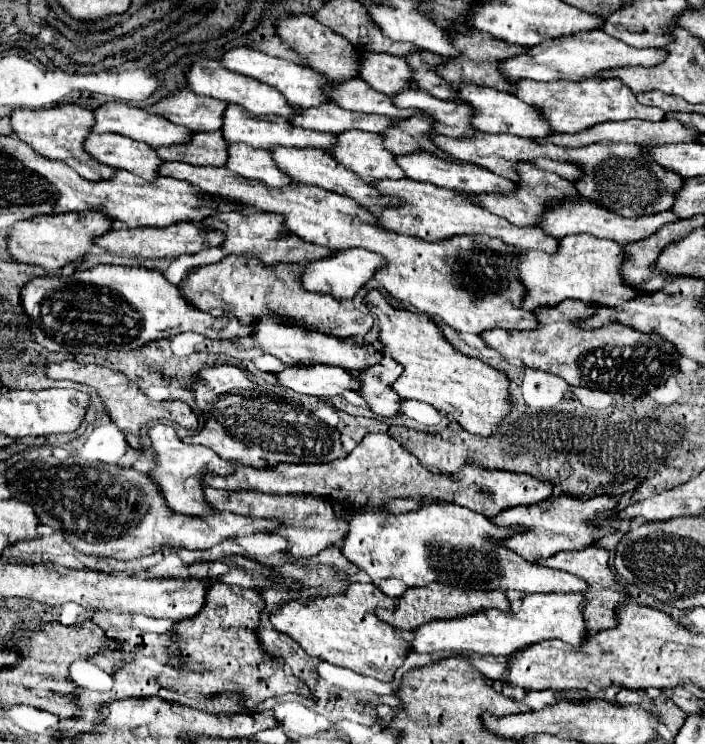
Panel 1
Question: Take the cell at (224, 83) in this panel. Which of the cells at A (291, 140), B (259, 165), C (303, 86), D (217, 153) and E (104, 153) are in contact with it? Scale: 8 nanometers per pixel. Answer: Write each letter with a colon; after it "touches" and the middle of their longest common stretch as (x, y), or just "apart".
A: touches (255, 113)
B: apart
C: touches (258, 81)
D: apart
E: apart

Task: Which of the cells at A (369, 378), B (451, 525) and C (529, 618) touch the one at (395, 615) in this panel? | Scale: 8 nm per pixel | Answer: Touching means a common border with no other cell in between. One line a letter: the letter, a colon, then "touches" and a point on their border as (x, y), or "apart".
A: apart
B: touches (456, 586)
C: touches (462, 616)

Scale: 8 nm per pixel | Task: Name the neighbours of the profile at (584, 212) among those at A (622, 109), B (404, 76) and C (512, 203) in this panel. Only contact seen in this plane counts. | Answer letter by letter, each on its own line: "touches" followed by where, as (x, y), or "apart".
A: apart
B: apart
C: touches (567, 198)

